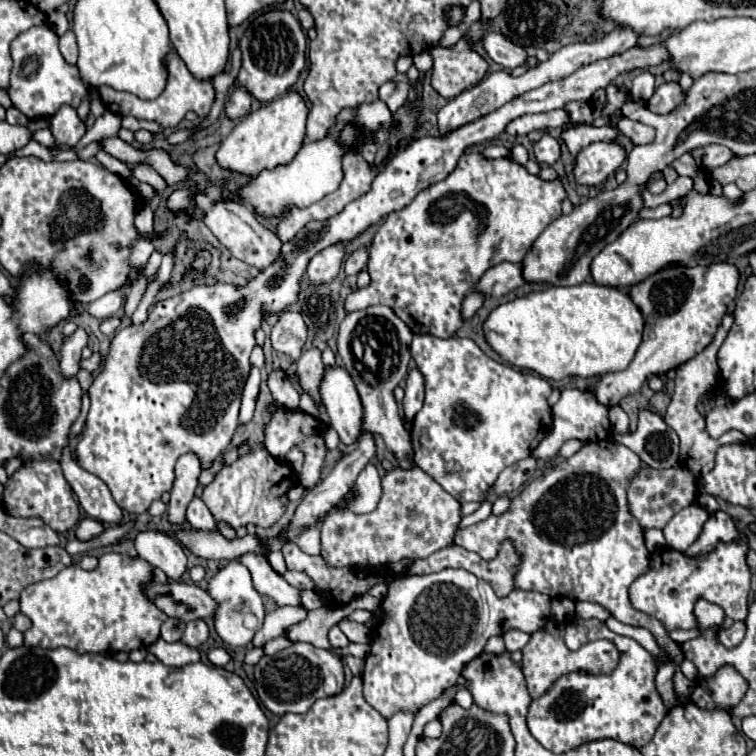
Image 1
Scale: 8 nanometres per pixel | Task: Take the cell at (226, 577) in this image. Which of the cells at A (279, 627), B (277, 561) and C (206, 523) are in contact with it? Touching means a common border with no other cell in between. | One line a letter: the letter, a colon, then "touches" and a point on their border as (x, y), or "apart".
A: touches (261, 625)
B: apart
C: apart

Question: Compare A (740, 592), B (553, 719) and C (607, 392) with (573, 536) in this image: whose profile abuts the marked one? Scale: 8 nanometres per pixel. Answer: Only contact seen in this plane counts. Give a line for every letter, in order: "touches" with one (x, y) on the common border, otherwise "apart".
A: touches (641, 610)
B: touches (657, 688)
C: apart

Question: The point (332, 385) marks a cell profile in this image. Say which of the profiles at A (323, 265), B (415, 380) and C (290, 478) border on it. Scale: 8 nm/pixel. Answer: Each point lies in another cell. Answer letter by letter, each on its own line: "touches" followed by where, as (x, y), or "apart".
A: apart
B: apart
C: apart

